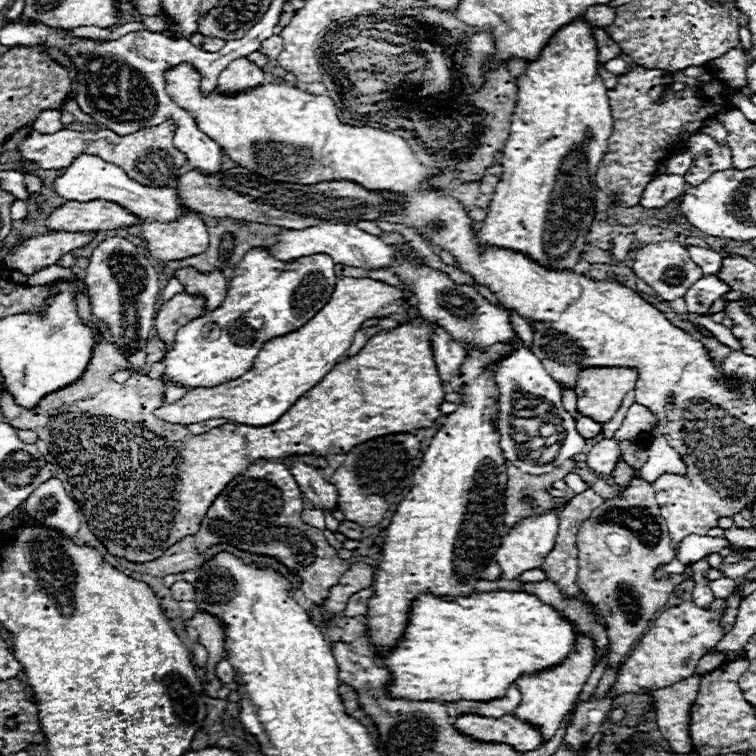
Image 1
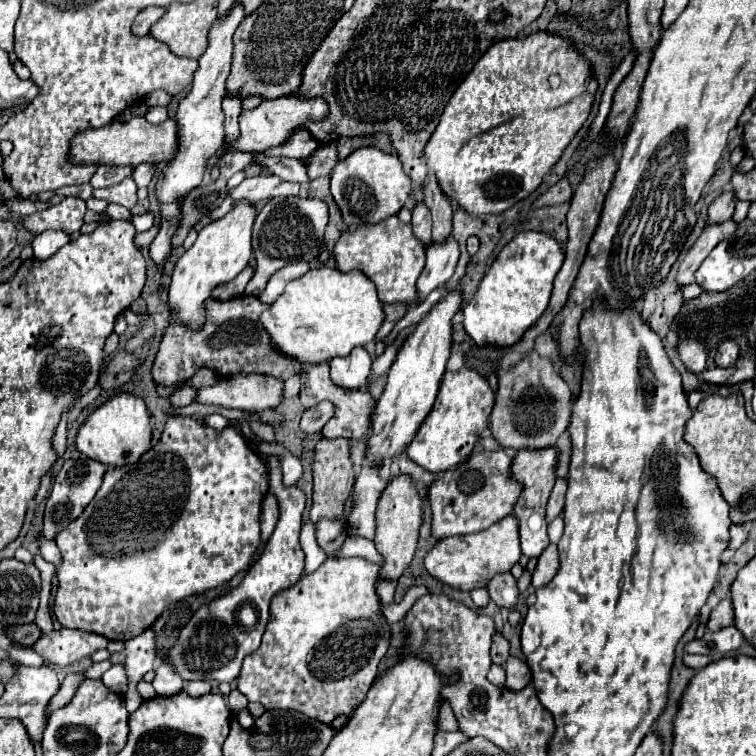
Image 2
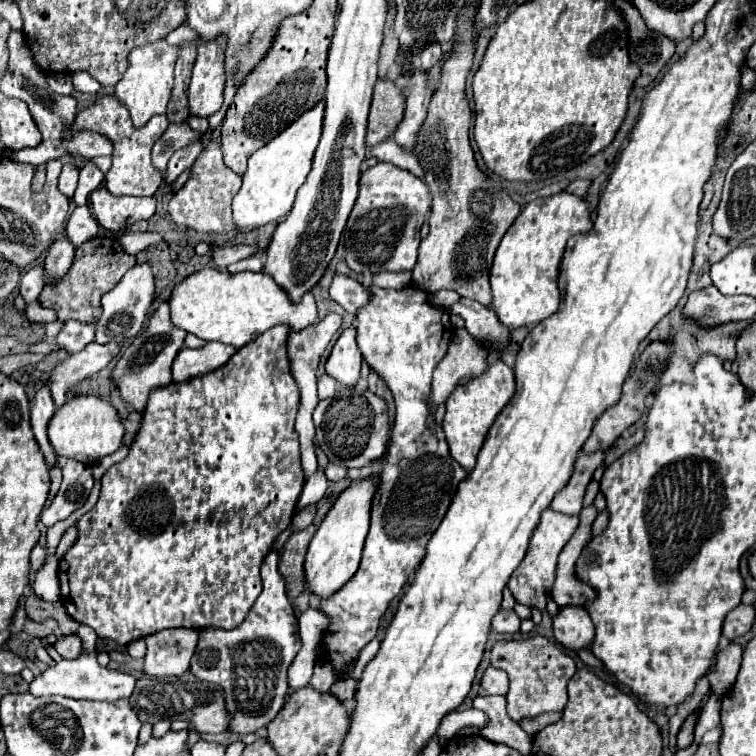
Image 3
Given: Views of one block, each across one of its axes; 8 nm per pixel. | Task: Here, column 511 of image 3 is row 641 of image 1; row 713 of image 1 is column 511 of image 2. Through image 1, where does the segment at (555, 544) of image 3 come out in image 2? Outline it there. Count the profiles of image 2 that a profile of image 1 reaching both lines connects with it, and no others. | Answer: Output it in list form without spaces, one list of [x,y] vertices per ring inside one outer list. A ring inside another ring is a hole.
[[[510,514],[498,524],[490,526],[488,530],[440,540],[426,554],[424,566],[434,578],[450,584],[452,588],[472,592],[476,588],[488,586],[488,582],[496,574],[510,572],[510,568],[518,564],[520,556],[522,556],[522,550],[520,550],[520,536],[518,536],[518,520],[514,520],[514,514]]]

